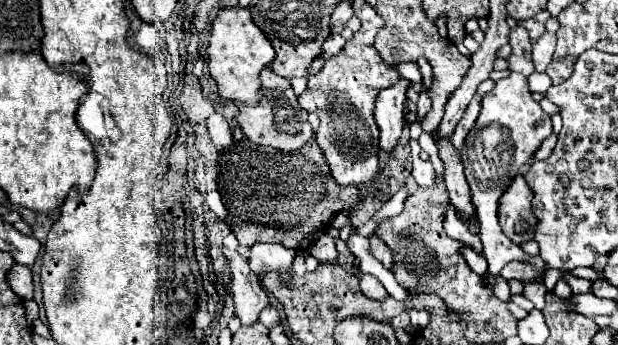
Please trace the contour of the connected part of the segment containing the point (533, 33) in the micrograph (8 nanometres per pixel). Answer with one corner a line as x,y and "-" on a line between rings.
526,19
526,21
518,23
518,25
522,25
524,29
528,29
532,43
536,43
536,41
538,41
538,39
544,35
544,31
546,31
544,23
540,23
540,21
536,21
536,19

